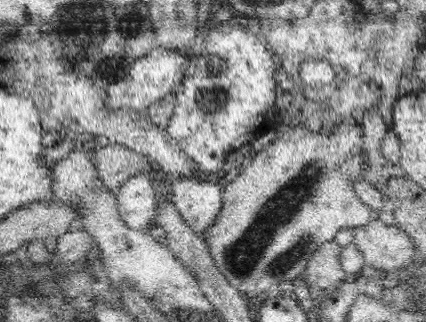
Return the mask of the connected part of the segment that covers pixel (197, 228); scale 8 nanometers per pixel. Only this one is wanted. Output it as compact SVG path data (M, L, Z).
M181 177L172 180L170 189L172 193L168 194L167 197L171 205L179 210L184 223L191 227L197 233L197 236L205 239L205 233L209 231L209 227L213 227L215 218L221 211L223 194L217 180L201 177Z

